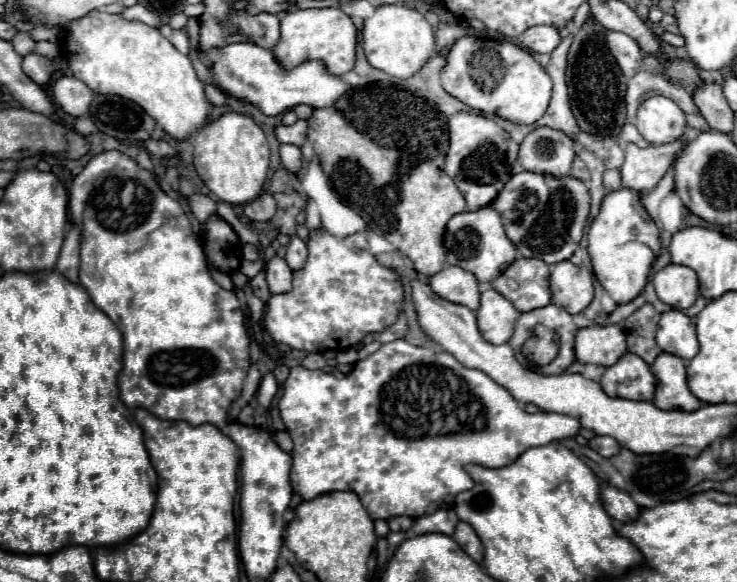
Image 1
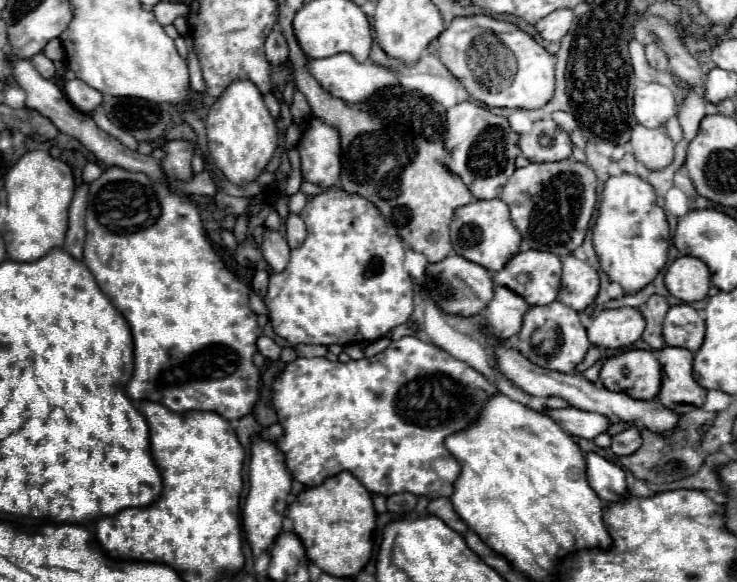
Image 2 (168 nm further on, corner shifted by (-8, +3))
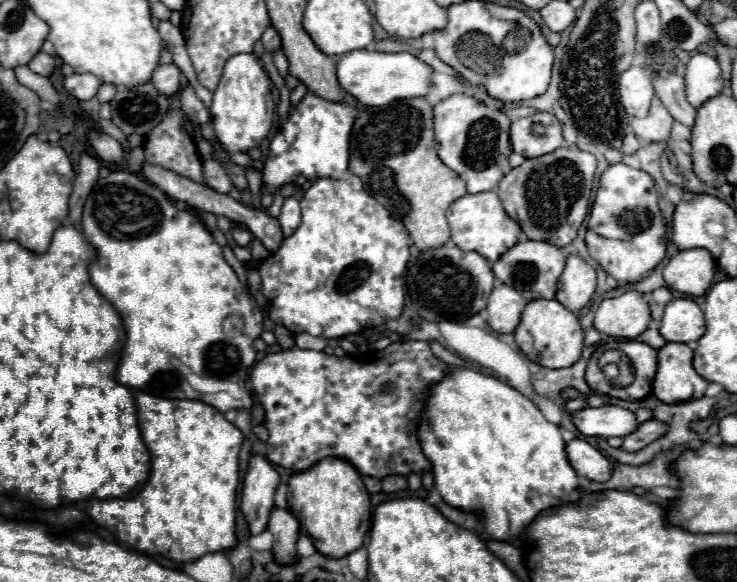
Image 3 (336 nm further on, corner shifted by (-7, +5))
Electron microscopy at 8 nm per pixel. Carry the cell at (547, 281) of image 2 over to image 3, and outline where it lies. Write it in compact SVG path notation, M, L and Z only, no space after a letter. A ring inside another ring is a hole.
M523 240L517 242L511 250L507 250L495 264L493 274L507 286L515 288L525 296L525 300L537 300L537 298L555 298L557 280L565 266L565 252L553 244L547 242L535 242L535 240Z

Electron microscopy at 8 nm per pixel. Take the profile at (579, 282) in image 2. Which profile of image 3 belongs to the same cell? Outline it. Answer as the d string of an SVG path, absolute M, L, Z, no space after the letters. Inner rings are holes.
M569 256L565 270L559 278L559 286L557 286L557 300L577 312L581 310L593 296L595 292L595 270L579 256Z

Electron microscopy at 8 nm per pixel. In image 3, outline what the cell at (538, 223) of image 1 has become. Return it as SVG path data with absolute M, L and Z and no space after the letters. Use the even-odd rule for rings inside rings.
M557 148L551 154L529 158L513 168L497 186L505 212L521 226L529 240L545 240L565 248L577 238L587 216L595 174L595 156L577 148Z

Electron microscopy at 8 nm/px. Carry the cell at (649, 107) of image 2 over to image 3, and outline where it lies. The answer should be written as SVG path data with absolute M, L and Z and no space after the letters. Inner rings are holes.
M631 66L619 78L619 100L629 116L647 116L649 104L655 96L655 88L645 68Z

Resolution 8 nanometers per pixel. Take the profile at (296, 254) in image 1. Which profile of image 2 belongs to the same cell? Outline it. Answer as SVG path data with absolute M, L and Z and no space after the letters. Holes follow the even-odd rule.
M288 214L286 218L286 240L290 248L298 248L306 238L306 226L298 214Z

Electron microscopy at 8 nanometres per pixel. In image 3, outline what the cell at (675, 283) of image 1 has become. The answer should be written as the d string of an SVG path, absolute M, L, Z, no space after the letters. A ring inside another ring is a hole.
M703 248L681 250L665 266L663 278L671 290L685 296L703 296L715 276L715 260Z

